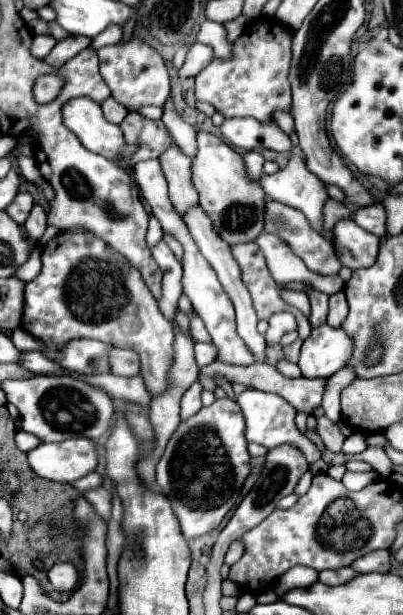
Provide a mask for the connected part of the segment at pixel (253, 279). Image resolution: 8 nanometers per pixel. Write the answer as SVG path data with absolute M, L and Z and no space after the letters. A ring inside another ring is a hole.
M253 243L249 245L233 245L231 253L235 261L239 263L241 269L241 279L245 287L251 293L253 307L257 311L259 319L269 319L271 315L279 311L289 311L289 313L299 313L295 307L287 305L281 295L279 295L279 285L273 281L265 257L261 249Z

